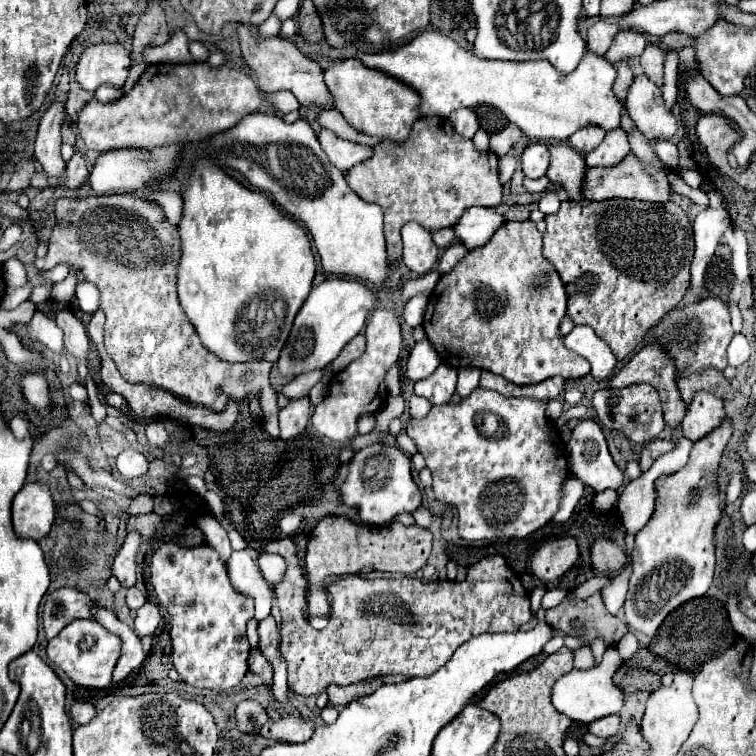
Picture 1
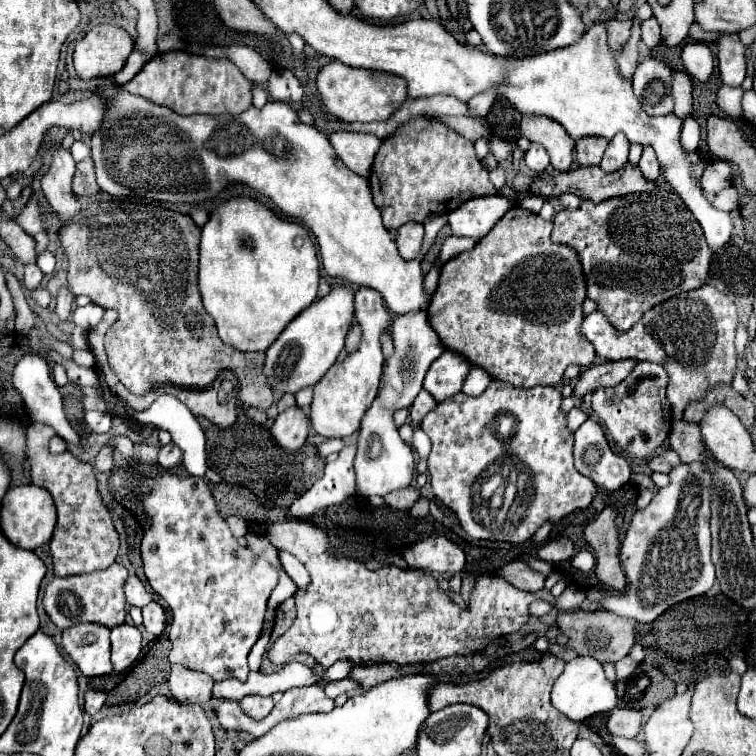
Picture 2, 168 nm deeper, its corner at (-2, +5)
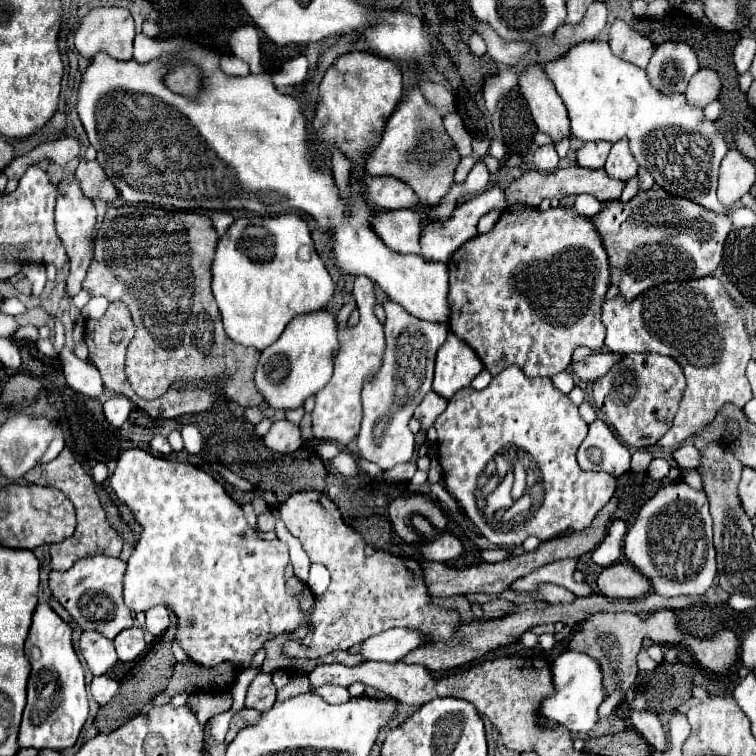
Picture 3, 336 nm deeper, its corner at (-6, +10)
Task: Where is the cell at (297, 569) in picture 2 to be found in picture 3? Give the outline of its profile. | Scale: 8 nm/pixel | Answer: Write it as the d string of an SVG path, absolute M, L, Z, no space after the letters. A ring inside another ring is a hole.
M313 564L311 570L309 570L307 586L313 590L313 594L323 594L323 590L327 590L327 586L329 586L327 568L321 566L321 564Z

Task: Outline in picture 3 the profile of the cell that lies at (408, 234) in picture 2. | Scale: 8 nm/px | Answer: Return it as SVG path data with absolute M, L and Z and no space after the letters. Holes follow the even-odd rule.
M391 210L391 212L379 212L373 220L373 228L377 230L379 238L395 252L399 254L419 254L421 252L421 242L419 236L423 232L425 220L421 218L419 212L415 210Z

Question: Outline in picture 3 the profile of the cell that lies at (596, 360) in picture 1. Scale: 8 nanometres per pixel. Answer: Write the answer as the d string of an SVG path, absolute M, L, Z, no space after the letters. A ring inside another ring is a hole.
M707 276L701 280L663 284L663 286L647 290L647 294L641 294L631 304L619 296L613 300L605 300L601 308L601 322L607 328L605 346L611 352L617 352L617 354L657 352L657 354L669 356L681 366L687 378L687 386L679 402L679 410L675 414L673 426L659 440L659 446L677 448L683 444L683 440L691 438L705 424L709 424L725 402L733 402L735 406L743 408L751 400L751 386L745 376L745 366L751 360L751 344L749 344L747 332L743 330L743 316L739 308L733 304L723 284L715 276Z

